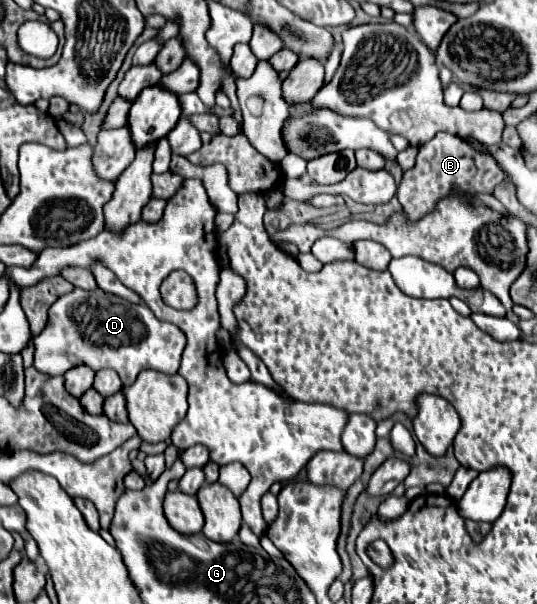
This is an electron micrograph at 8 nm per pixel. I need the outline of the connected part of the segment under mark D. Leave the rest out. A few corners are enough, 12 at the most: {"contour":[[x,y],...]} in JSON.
{"contour":[[99,288],[49,308],[33,366],[175,374],[177,326]]}

